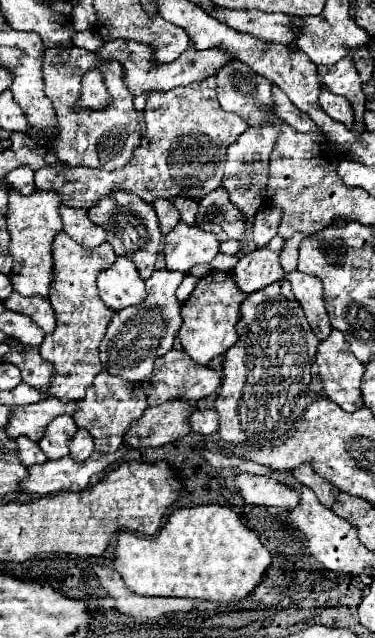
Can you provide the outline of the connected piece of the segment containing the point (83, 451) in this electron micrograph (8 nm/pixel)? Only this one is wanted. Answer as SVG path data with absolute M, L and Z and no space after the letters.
M78 430L70 442L70 456L74 462L84 462L88 460L88 456L94 452L94 442L92 442L92 436L86 432L86 430Z

